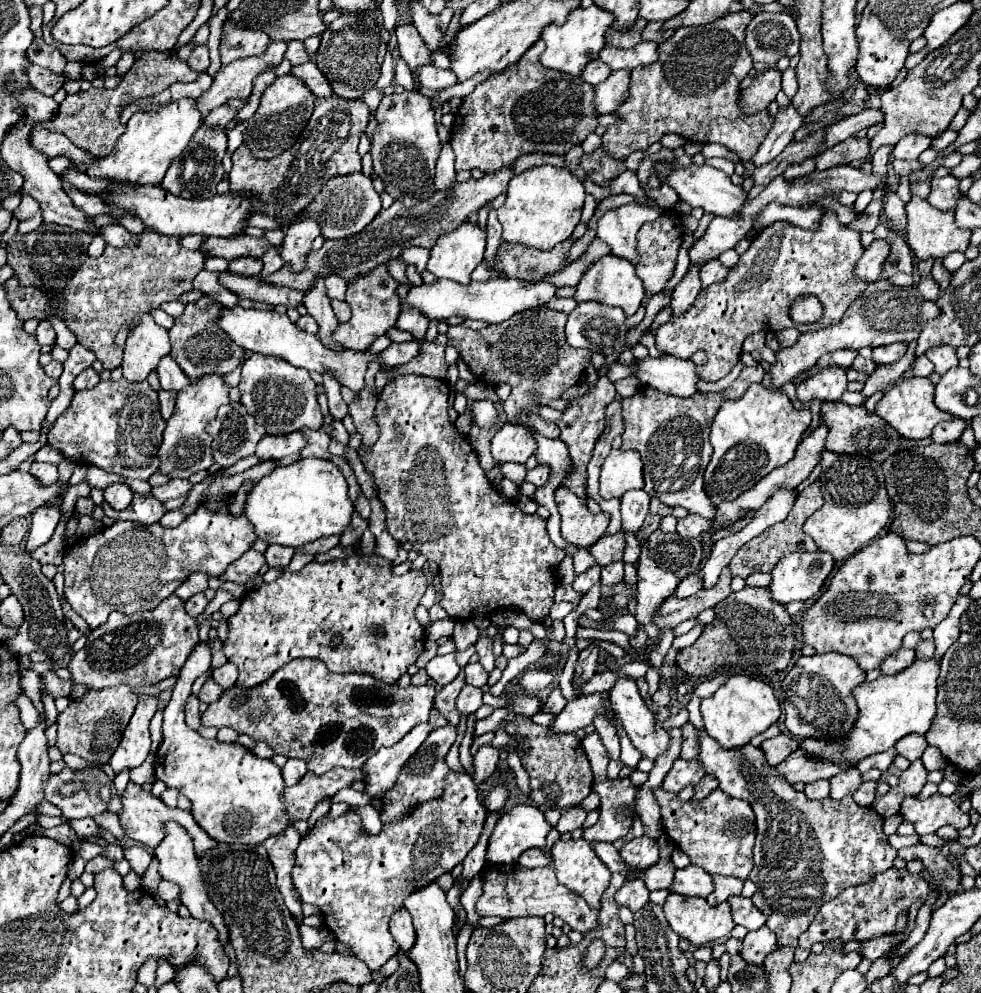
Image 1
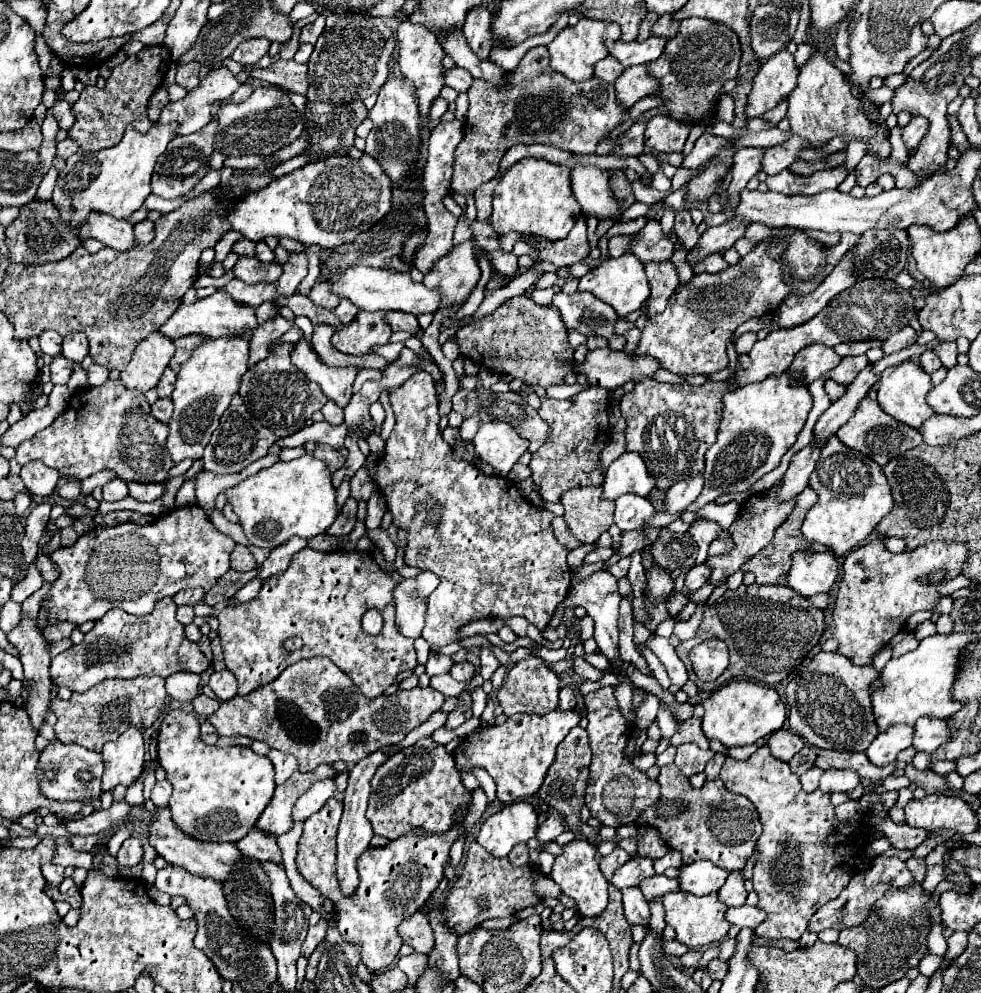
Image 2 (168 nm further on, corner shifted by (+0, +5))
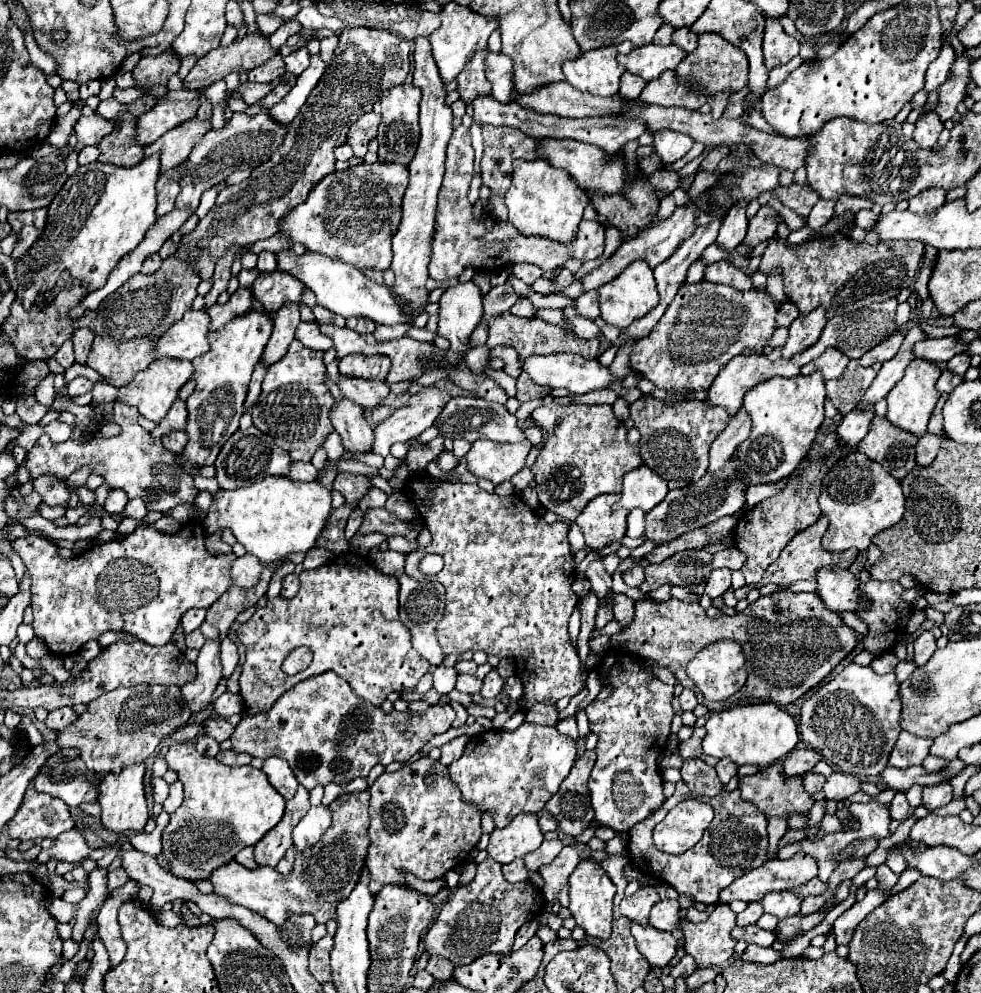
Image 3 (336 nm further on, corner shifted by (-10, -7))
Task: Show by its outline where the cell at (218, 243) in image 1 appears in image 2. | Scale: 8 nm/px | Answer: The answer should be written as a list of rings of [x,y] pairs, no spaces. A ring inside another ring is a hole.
[[[240,239],[240,241],[234,245],[234,253],[240,255],[240,257],[252,257],[252,255],[254,255],[254,247],[256,247],[254,241],[250,241],[250,239]]]

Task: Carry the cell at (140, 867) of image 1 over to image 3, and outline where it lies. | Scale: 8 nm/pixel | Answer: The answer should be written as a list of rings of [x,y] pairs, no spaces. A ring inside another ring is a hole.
[[[122,867],[114,869],[108,873],[108,891],[114,891],[116,887],[122,887],[122,883],[128,883],[130,877],[126,877],[126,871],[122,871]]]

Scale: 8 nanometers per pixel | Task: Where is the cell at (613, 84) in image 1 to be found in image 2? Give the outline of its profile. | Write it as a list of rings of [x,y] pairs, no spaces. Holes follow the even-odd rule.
[[[646,65],[628,67],[624,75],[616,79],[614,87],[616,87],[620,103],[626,103],[626,107],[632,107],[636,101],[660,91],[660,83],[656,81],[656,77],[648,73]]]

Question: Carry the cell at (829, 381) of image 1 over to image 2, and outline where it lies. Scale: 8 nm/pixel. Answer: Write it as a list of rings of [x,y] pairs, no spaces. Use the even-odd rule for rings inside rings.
[[[814,343],[810,347],[804,347],[792,361],[790,369],[794,373],[802,373],[804,375],[804,383],[812,383],[814,379],[826,375],[826,371],[830,371],[832,367],[836,367],[840,363],[840,355],[836,355],[836,351],[832,347]]]

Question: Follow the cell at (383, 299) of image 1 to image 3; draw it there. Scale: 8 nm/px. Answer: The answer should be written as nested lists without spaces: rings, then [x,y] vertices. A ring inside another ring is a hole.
[[[348,355],[338,363],[342,375],[364,377],[364,379],[386,379],[390,359],[384,355]]]

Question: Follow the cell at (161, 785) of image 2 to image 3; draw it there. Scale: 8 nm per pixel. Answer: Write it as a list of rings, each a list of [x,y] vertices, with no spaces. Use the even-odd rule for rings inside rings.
[[[152,779],[152,797],[154,797],[154,803],[164,803],[166,797],[168,797],[168,791],[170,791],[170,785],[164,781],[164,779]]]

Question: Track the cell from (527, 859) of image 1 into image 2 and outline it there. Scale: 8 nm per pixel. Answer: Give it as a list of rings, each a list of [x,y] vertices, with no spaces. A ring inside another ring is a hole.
[[[524,843],[512,847],[510,855],[508,855],[508,861],[516,867],[522,867],[522,865],[528,865],[530,863],[530,857],[528,857],[528,847]]]

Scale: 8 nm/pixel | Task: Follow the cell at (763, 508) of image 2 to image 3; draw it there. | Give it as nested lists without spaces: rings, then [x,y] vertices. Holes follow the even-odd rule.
[[[828,433],[816,435],[816,441],[808,453],[808,467],[804,469],[796,469],[786,485],[786,489],[782,489],[778,495],[764,499],[762,503],[758,503],[756,507],[744,511],[744,515],[738,517],[736,529],[734,529],[734,545],[736,549],[740,549],[742,553],[746,553],[746,563],[742,567],[746,585],[756,585],[762,579],[764,569],[778,559],[778,555],[782,553],[782,549],[788,545],[788,541],[802,529],[810,527],[818,517],[820,517],[820,505],[818,505],[818,495],[820,495],[820,483],[822,477],[830,471],[830,467],[842,459],[844,455],[848,455],[848,451],[840,451],[842,447],[838,445],[836,433]]]

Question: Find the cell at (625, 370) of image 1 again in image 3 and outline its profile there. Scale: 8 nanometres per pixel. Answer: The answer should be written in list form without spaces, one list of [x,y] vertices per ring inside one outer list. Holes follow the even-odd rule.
[[[543,398],[530,400],[522,403],[520,408],[516,412],[516,418],[519,420],[527,419],[528,415],[531,415],[534,409],[543,405]]]

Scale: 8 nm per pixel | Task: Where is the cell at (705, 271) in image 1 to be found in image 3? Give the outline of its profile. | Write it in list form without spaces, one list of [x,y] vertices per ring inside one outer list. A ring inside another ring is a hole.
[[[718,261],[718,263],[708,265],[706,271],[704,271],[704,281],[722,283],[722,285],[732,285],[732,287],[742,289],[742,291],[752,289],[750,277],[748,277],[744,271],[740,271],[738,267],[730,265],[728,261]]]

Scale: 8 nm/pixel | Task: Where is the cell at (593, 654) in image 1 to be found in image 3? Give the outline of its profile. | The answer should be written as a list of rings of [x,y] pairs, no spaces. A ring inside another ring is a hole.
[[[572,715],[572,717],[568,717],[568,719],[558,721],[556,729],[558,729],[560,733],[564,733],[564,735],[572,737],[572,739],[578,739],[578,723],[576,723],[576,717],[574,717],[574,715]]]

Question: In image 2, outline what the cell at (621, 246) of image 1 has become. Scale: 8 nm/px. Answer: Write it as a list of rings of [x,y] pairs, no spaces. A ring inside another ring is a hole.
[[[580,163],[570,167],[570,181],[574,197],[584,213],[592,213],[598,219],[616,219],[620,215],[610,189],[610,171]]]

